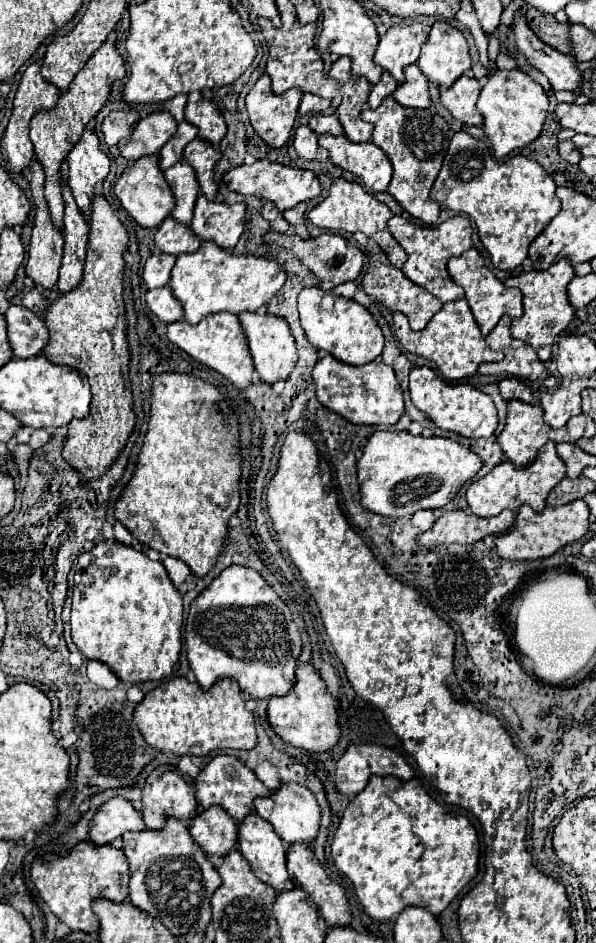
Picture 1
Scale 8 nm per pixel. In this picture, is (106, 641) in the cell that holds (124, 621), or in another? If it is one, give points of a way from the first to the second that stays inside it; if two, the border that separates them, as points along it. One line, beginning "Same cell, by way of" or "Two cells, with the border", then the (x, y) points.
Same cell, by way of (117, 633)

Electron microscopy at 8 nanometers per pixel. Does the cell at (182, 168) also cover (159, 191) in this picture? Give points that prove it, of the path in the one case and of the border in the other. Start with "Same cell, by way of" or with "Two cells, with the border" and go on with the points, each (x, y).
Two cells, with the border (164, 172), (164, 177), (170, 189), (172, 189), (176, 202), (171, 216)

